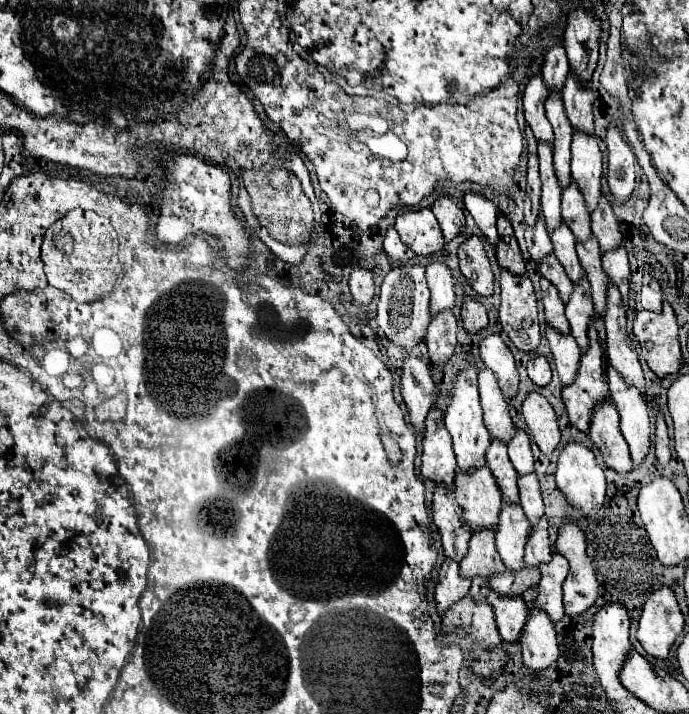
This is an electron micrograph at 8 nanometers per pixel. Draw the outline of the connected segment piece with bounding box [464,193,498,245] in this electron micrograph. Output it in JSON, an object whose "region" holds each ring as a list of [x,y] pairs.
{"region":[[[466,193],[464,195],[464,207],[470,211],[476,225],[490,239],[490,243],[496,245],[496,241],[498,241],[498,233],[496,233],[498,207],[490,199],[486,199],[482,195],[476,195],[476,193]]]}

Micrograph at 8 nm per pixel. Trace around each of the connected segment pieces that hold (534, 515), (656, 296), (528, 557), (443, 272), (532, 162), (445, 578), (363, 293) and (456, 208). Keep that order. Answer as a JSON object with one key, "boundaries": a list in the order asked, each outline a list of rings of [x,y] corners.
{"boundaries":[[[[536,473],[520,475],[518,489],[520,489],[520,503],[522,503],[522,509],[526,511],[526,517],[530,519],[530,523],[538,521],[544,515],[544,505],[542,505],[542,495],[540,495]]],[[[644,273],[644,279],[642,279],[640,307],[654,313],[662,311],[662,289],[660,289],[660,283],[650,273]]],[[[542,517],[530,531],[524,563],[530,563],[530,567],[538,567],[546,559],[550,559],[550,555],[552,555],[552,545],[548,539],[548,519]]],[[[442,259],[432,261],[426,267],[426,279],[430,287],[430,313],[438,313],[454,307],[454,279],[448,265]]],[[[526,125],[526,141],[528,141],[528,187],[524,197],[524,221],[534,223],[540,207],[540,171],[538,171],[538,153],[536,153],[536,137],[532,129]]],[[[446,559],[438,571],[438,585],[436,585],[436,603],[438,613],[446,611],[452,603],[462,599],[470,591],[470,579],[460,575],[460,565],[454,559]]],[[[354,269],[350,273],[350,291],[352,291],[352,297],[362,303],[362,305],[368,305],[374,297],[374,275],[372,271],[368,269]]],[[[452,195],[438,197],[434,201],[434,205],[432,205],[432,213],[436,215],[446,241],[454,239],[462,231],[462,227],[464,227],[464,213],[462,213],[462,207],[458,205],[456,197],[452,197]]]]}

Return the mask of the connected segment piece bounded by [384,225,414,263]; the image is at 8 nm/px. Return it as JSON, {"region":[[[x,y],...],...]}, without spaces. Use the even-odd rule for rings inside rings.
{"region":[[[394,225],[388,229],[388,233],[386,233],[386,237],[384,237],[384,251],[388,253],[390,259],[402,261],[402,263],[406,263],[406,261],[410,261],[410,259],[414,257],[414,251],[408,249],[408,247],[402,243],[402,239],[398,237],[398,231],[396,231]]]}

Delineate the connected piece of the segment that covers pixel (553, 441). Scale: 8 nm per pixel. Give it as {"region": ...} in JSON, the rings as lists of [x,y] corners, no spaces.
{"region":[[[530,391],[522,403],[526,425],[544,455],[550,455],[560,443],[560,429],[552,405],[538,391]]]}

